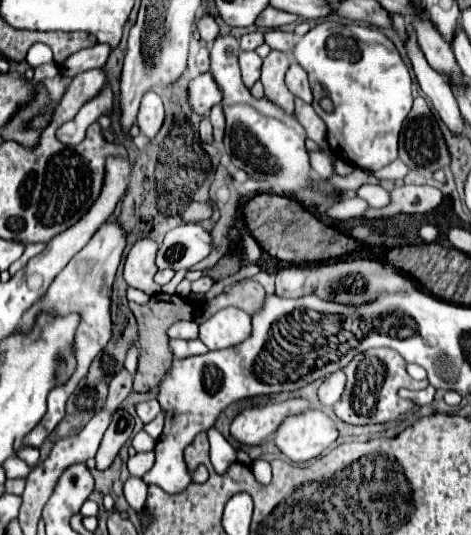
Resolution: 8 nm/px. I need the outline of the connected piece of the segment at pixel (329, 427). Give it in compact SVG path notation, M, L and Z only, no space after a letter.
M307 410L299 416L289 416L279 430L275 432L275 444L277 448L291 460L291 462L309 462L317 456L321 456L323 450L327 450L337 440L337 428L333 420L323 410Z

